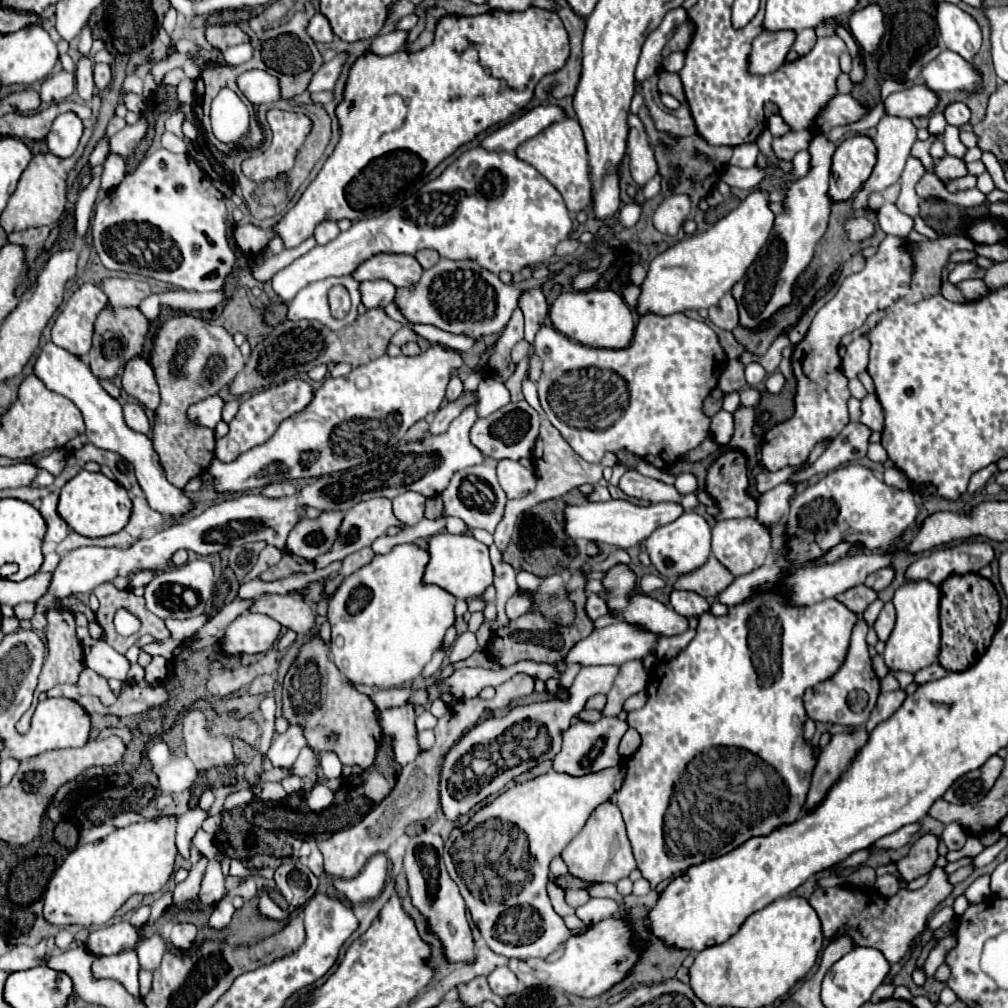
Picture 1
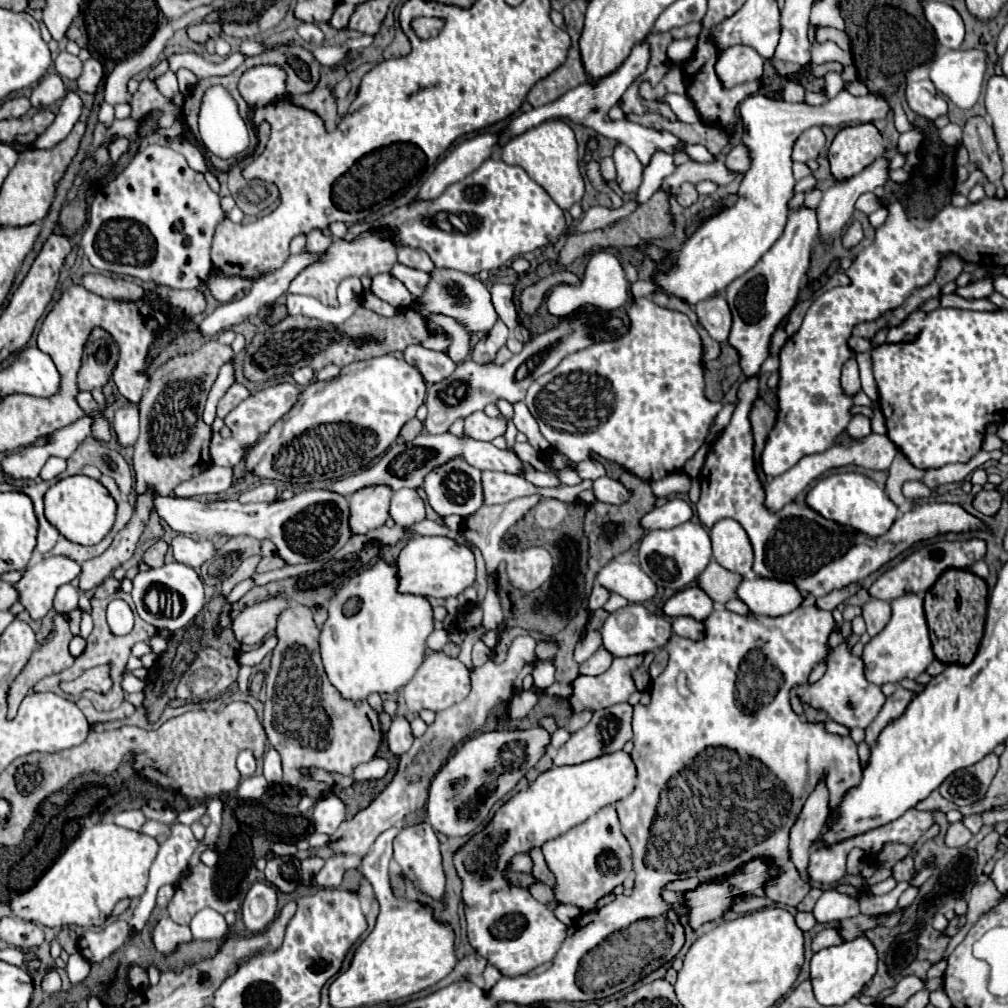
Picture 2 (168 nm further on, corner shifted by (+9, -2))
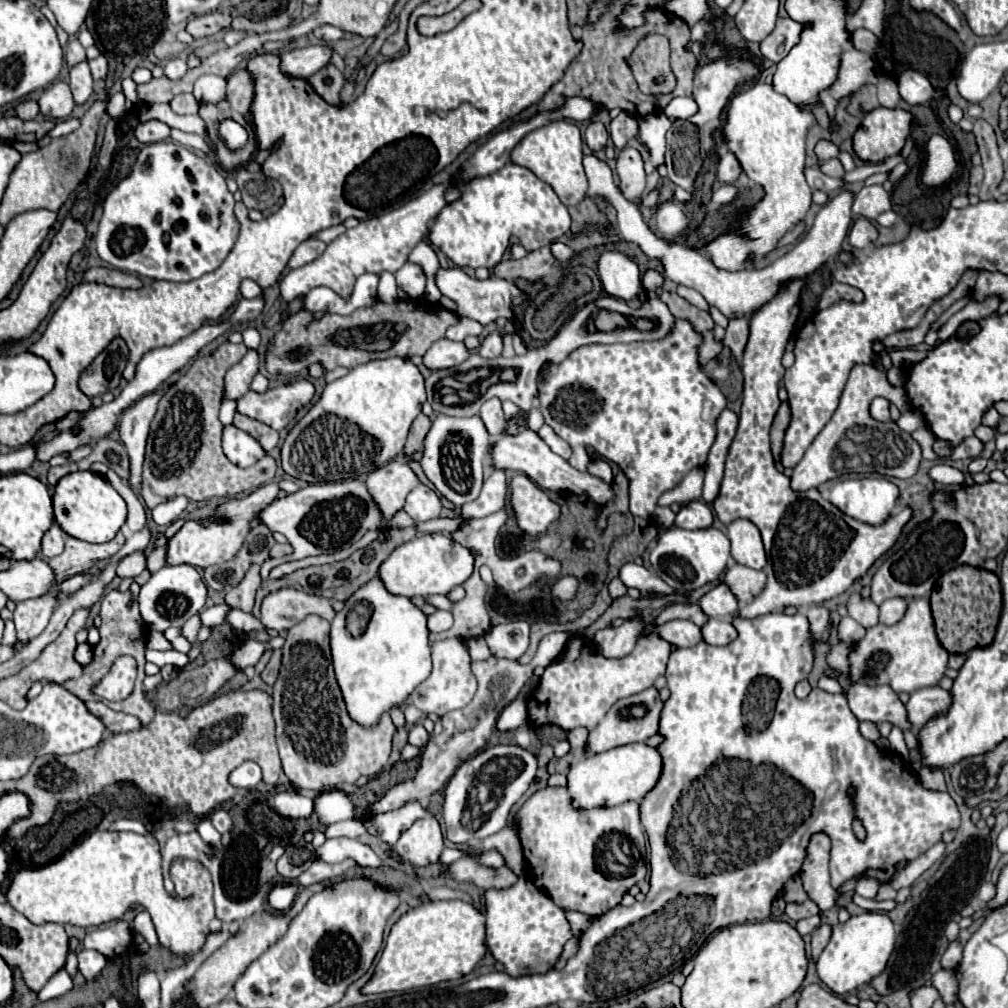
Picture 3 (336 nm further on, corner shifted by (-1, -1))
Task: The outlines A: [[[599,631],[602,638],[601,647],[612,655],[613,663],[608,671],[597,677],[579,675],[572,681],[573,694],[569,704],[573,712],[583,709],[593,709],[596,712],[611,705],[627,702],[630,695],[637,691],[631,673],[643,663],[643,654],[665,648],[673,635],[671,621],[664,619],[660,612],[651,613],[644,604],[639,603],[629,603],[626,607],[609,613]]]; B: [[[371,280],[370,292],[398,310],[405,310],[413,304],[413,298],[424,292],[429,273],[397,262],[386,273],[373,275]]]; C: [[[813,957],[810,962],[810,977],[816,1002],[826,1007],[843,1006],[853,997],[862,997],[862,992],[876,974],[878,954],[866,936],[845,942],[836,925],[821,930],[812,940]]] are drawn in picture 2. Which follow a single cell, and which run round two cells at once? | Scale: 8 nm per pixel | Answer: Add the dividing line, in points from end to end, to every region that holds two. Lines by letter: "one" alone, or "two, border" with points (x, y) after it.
A: two, border (642, 655), (632, 654), (627, 657), (613, 658)
B: two, border (386, 272), (397, 278), (413, 297)
C: two, border (845, 942), (828, 946), (813, 953)

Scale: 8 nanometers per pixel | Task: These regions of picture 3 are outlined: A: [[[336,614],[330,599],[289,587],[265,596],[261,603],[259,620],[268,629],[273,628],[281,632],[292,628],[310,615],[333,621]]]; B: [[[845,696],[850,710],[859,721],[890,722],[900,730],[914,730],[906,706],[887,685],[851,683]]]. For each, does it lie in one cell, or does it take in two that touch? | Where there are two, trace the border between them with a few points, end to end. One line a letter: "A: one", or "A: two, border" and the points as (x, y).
A: one
B: one

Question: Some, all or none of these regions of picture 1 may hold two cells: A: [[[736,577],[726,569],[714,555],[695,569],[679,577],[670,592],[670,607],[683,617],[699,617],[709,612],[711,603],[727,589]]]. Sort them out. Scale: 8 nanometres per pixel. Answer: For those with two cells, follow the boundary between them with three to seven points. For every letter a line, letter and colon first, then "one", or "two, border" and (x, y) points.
A: two, border (673, 589), (693, 590), (711, 602)

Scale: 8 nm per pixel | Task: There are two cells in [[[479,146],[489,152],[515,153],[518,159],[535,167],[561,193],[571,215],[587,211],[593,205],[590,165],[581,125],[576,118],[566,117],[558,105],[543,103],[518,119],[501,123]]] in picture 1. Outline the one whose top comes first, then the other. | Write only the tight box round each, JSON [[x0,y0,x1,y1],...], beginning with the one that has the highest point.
[[479,103,564,154],[515,117,593,215]]

